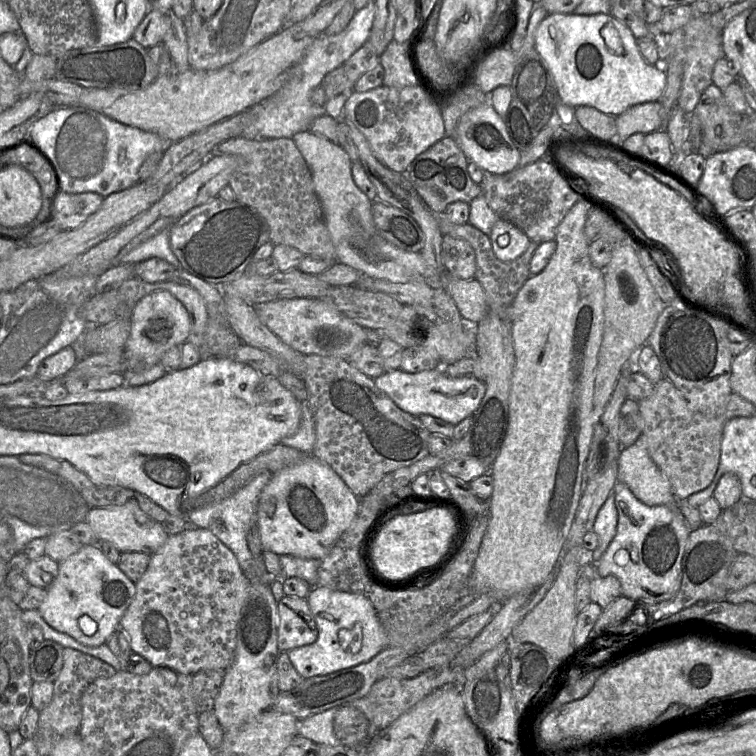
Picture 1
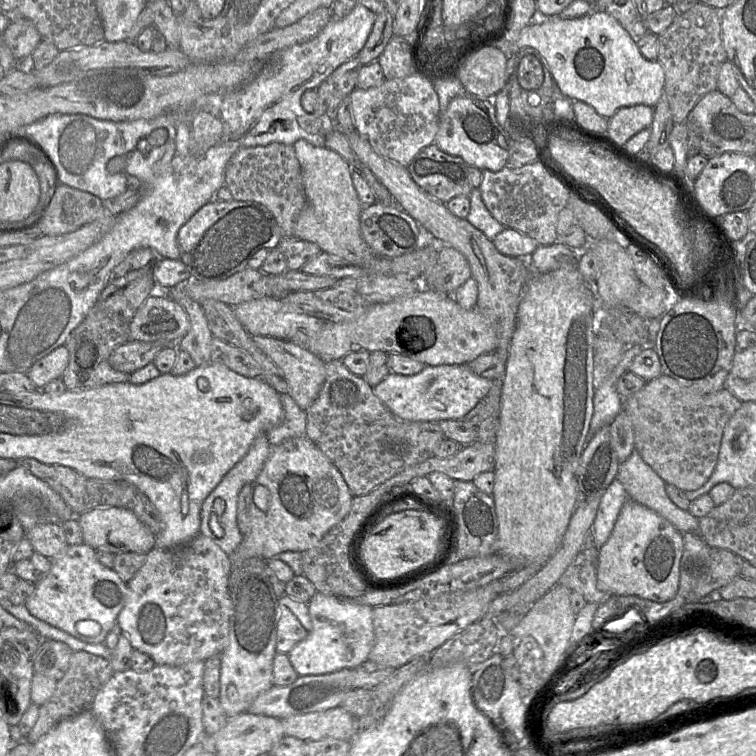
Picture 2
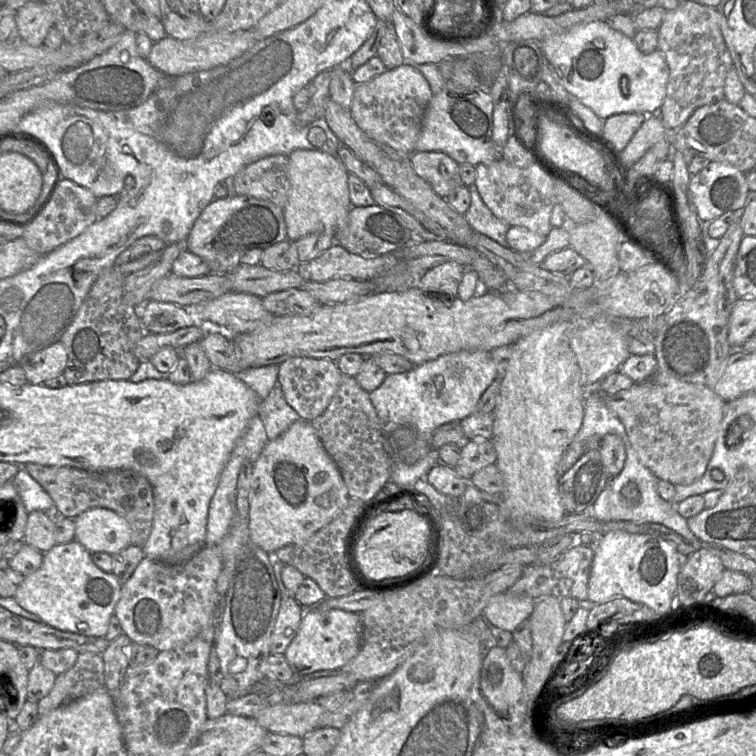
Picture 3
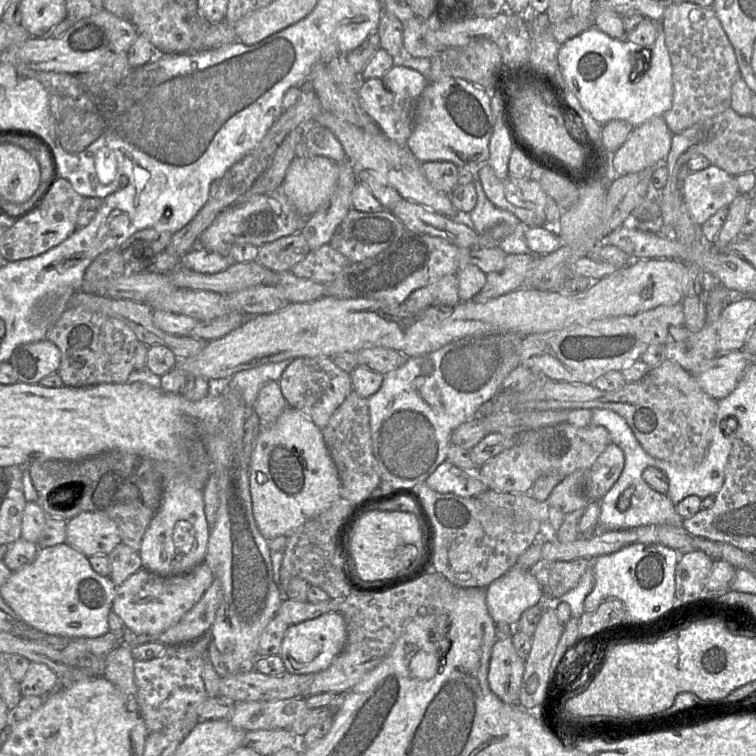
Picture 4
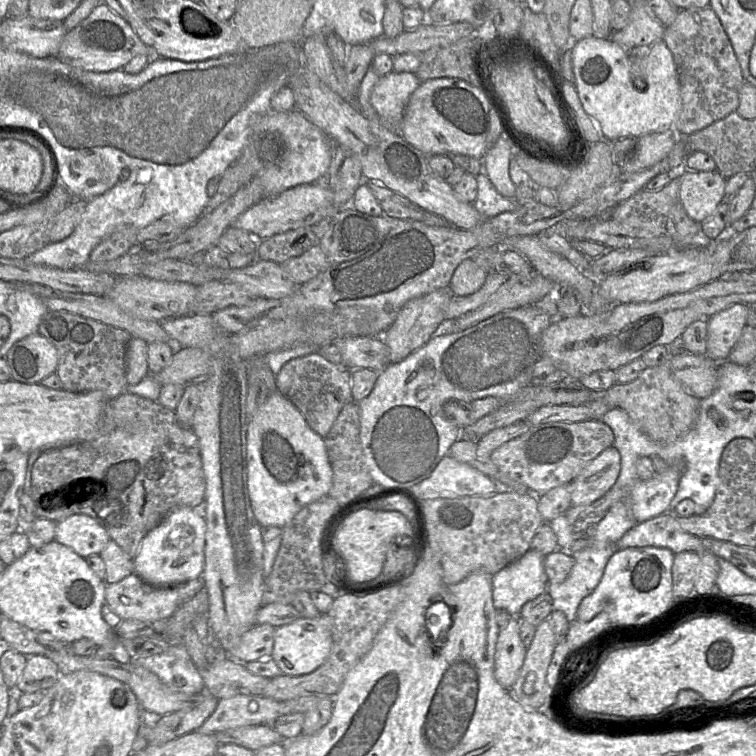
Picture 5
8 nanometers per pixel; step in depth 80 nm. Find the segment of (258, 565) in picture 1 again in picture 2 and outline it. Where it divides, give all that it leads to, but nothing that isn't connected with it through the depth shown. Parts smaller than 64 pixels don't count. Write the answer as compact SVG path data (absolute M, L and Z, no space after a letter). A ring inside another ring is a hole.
M267 432L260 433L246 455L224 476L217 487L207 496L201 506L200 534L211 538L227 555L231 556L240 546L243 535L237 524L237 502L241 488L247 483L253 483L260 474L266 460L271 453L271 445ZM215 514L224 530L222 537L217 537L210 528L210 517Z

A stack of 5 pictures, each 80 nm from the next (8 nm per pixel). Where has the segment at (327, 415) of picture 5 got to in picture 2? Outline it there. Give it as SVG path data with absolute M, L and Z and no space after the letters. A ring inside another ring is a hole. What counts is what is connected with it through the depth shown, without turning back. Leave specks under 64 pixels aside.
M252 336L256 345L283 372L289 387L289 395L306 411L317 398L325 380L325 362L305 348L279 338L270 336Z

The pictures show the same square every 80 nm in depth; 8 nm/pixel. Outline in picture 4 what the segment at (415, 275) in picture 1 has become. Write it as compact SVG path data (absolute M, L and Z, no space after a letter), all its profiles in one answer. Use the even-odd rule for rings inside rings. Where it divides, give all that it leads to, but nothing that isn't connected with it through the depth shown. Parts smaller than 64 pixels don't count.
M325 156L295 157L287 169L281 192L308 219L329 199L338 177L338 163Z

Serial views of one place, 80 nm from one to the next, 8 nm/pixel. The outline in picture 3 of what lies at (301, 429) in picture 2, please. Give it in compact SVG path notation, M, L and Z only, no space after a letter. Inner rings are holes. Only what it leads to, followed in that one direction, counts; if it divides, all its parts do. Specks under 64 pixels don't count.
M278 384L260 402L257 415L265 427L268 441L278 438L292 423L301 419L298 413L286 402L283 391Z

